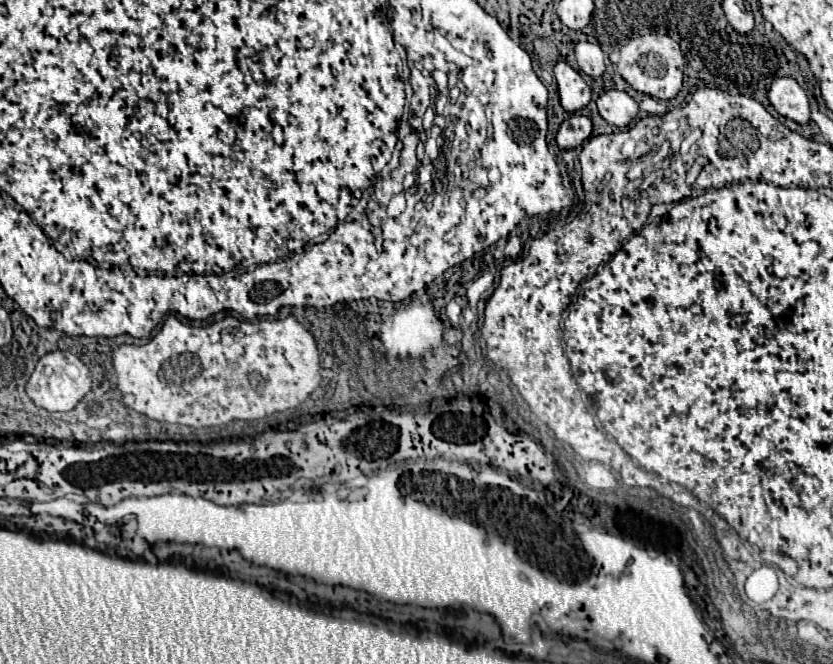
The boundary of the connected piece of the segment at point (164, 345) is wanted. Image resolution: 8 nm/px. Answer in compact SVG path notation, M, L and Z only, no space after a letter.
M175 316L165 318L161 332L149 340L145 346L119 346L113 352L113 368L117 374L117 388L123 394L123 402L153 418L159 422L169 422L169 424L187 424L193 428L205 428L205 426L223 426L231 420L259 420L265 416L271 416L275 412L283 412L287 408L295 408L297 404L301 404L319 384L321 384L321 374L319 374L319 352L317 352L317 344L313 340L313 336L293 318L287 316L285 320L255 320L255 322L245 322L245 320L237 320L233 316L227 316L223 320L213 322L211 326L187 326L183 322L179 322Z

